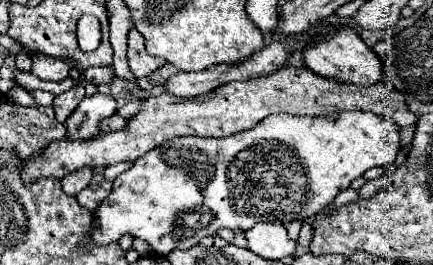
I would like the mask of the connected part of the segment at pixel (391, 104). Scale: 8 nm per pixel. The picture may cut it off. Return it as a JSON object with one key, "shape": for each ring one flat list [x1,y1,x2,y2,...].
{"shape":[[282,67,280,71,248,81,248,83,228,83,224,89,198,95,198,97,176,97,176,95,160,95,144,101,142,111,128,121,126,129,104,133,100,139,92,139,88,143,62,139,60,143,52,143,52,151,44,155,44,159,28,159,22,161,24,167,20,171,26,183,32,183,40,177,62,179,70,171,82,167,108,167,120,161,136,161,140,155,158,147,160,143,172,137,226,137,230,133,238,133,242,129,252,129,264,117,274,113,288,115,332,115,342,111,370,111,374,115,382,115,396,127,408,127,416,123,416,115,406,107,404,97,392,89,390,83,376,83,372,87,352,87,346,83,336,83,332,79,318,77,316,73,304,67]]}

